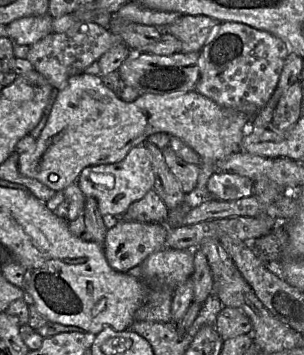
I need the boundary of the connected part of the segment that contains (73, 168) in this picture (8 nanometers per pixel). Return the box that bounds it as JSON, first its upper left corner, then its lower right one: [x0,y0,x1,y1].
[18,72,249,202]

